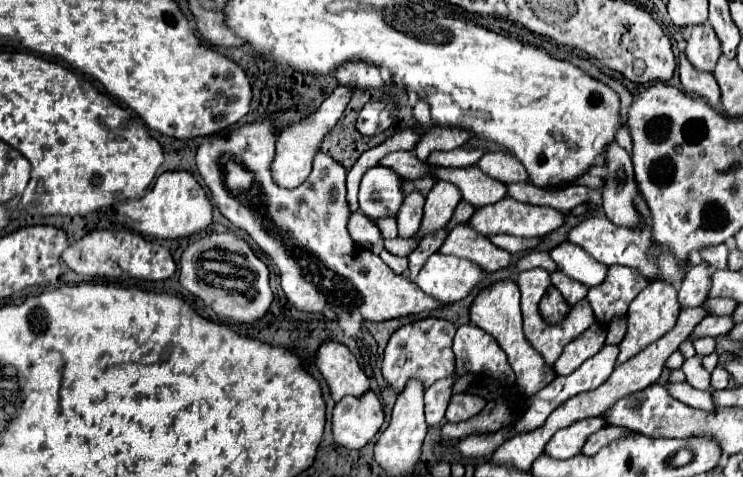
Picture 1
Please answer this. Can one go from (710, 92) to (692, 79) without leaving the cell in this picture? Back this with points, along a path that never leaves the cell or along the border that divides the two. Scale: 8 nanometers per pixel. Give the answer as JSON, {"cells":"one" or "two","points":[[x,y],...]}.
{"cells":"one","points":[[701,86]]}

